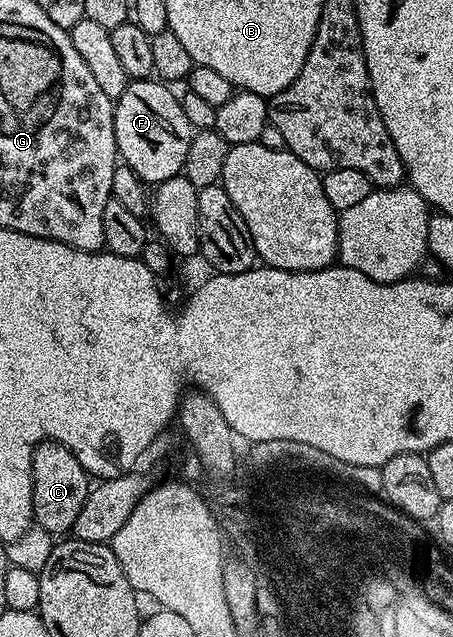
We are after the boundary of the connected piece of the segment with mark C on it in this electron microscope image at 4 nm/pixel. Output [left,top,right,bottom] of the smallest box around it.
[32,440,90,534]

